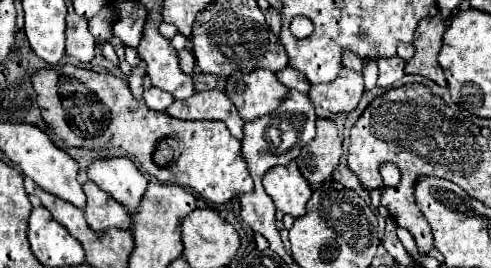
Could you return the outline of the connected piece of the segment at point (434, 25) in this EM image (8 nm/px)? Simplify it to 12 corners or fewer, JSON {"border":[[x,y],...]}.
{"border":[[424,18],[414,32],[414,58],[406,74],[446,86],[438,54],[446,24]]}

